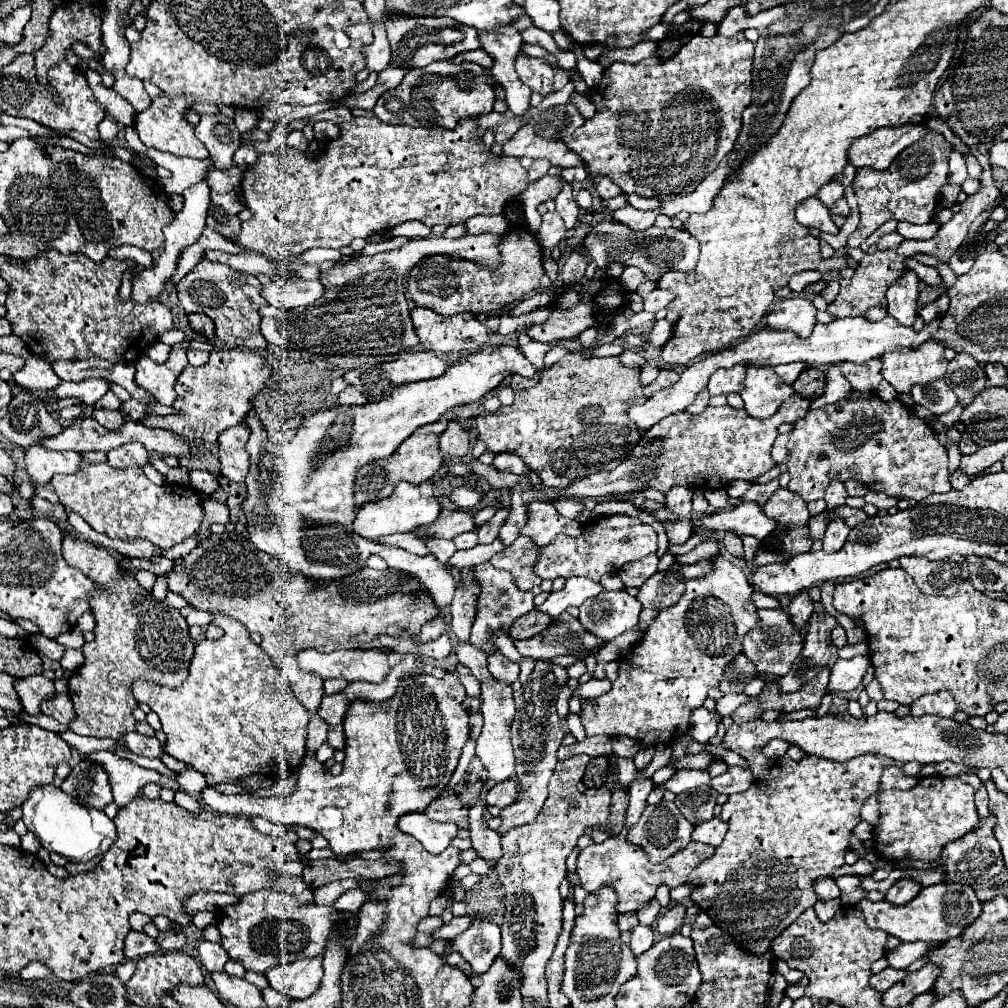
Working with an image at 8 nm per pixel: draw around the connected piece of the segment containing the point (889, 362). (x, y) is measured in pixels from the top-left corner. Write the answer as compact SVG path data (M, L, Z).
M926 341L916 349L890 347L882 353L882 377L898 391L910 393L912 385L926 385L942 379L946 373L946 357L940 341Z

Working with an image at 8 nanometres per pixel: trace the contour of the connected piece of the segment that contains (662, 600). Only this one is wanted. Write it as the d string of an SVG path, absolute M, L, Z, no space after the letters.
M710 559L700 561L696 565L672 565L664 573L654 573L640 587L640 593L638 593L638 601L644 607L644 619L640 619L642 633L646 633L650 623L658 617L658 613L664 607L672 607L678 603L678 599L682 597L686 579L706 575L708 567L710 567Z

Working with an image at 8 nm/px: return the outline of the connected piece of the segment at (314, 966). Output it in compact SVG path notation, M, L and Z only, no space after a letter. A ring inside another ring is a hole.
M318 955L286 965L274 965L270 975L268 971L264 975L270 987L288 999L306 999L318 989L318 983L322 981L322 957Z

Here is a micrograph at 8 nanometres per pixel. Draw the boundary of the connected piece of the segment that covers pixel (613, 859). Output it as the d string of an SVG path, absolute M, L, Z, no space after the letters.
M622 831L622 835L608 837L600 845L588 845L586 849L582 849L580 855L578 855L576 873L581 887L590 893L600 889L600 887L604 887L604 885L614 887L616 893L618 893L618 913L632 913L632 911L638 911L638 907L644 901L652 899L660 885L678 887L678 885L686 883L686 879L690 877L690 871L702 859L708 859L710 855L714 855L714 847L706 847L704 843L692 841L682 851L674 853L668 861L664 861L660 865L652 865L646 859L644 851L634 847L632 843L630 845L626 843L626 831Z

